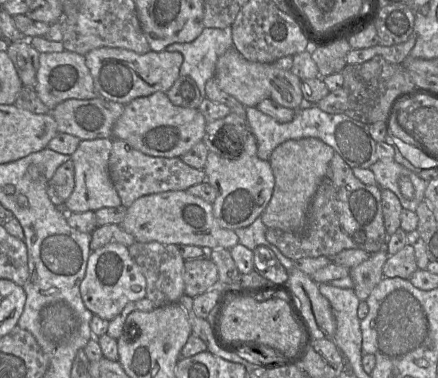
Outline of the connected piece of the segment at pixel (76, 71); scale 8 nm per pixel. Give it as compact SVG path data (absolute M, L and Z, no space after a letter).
M69 51L40 53L35 92L52 111L59 103L69 99L94 99L99 97L85 56Z

